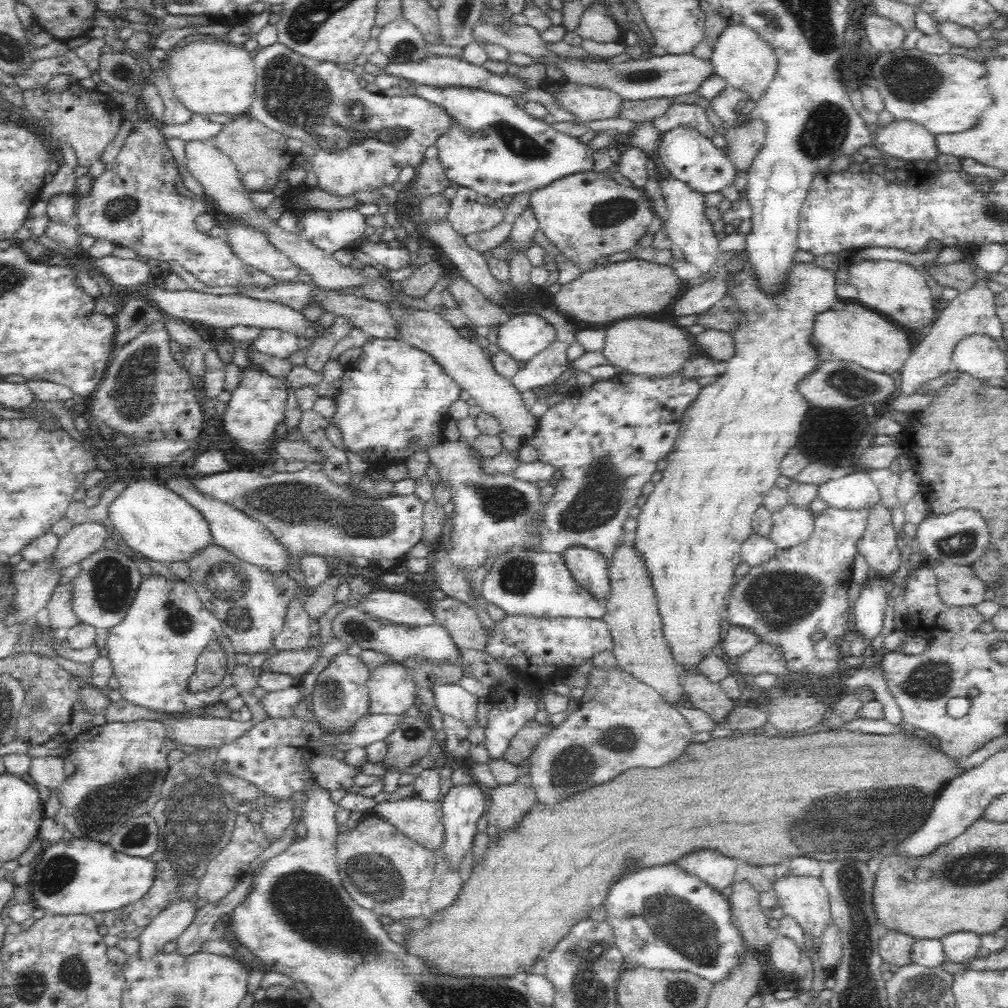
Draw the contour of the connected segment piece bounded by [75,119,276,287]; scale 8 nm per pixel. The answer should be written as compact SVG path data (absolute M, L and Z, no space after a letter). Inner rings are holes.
M138 119L132 122L132 129L125 138L118 155L106 165L106 171L95 178L90 195L86 198L77 195L76 228L82 236L90 234L95 239L108 239L118 247L118 250L128 246L137 256L145 257L147 260L158 260L163 266L169 266L170 262L174 262L208 286L244 284L269 287L275 285L276 280L268 274L244 265L230 251L225 240L208 237L197 230L196 218L213 209L210 203L194 201L188 196L179 194L177 185L183 182L179 163L166 144L166 138L161 129L149 121Z

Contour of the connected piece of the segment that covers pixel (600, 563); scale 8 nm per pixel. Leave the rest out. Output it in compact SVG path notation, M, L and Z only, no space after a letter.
M575 546L563 552L574 580L594 599L607 602L611 595L609 560L599 552Z

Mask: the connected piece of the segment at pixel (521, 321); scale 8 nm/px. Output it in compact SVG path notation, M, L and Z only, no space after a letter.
M515 313L499 326L496 344L517 361L528 362L556 342L556 329L539 314Z

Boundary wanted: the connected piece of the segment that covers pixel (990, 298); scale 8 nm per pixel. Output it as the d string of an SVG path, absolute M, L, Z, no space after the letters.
M987 277L974 280L974 284L964 290L964 292L959 292L952 300L948 301L948 306L944 307L941 311L937 312L937 316L934 319L934 322L929 326L928 330L924 332L923 337L918 342L918 346L911 352L911 355L908 357L908 360L904 363L904 366L901 368L901 371L898 373L899 380L899 391L897 395L900 394L914 394L920 385L928 380L934 380L943 374L946 374L950 369L953 369L953 352L958 346L958 342L962 342L964 338L968 338L971 335L985 335L988 338L1000 339L1001 324L1000 319L995 313L995 294L990 290L989 287L990 280Z

